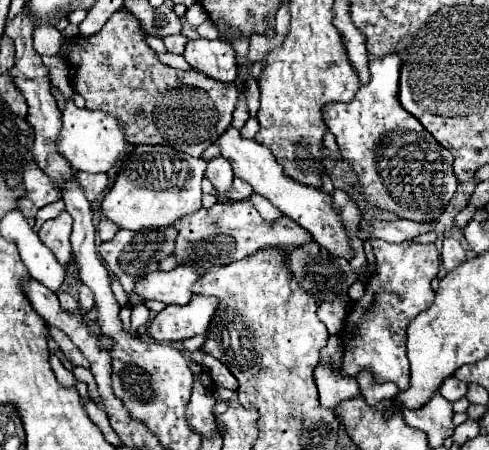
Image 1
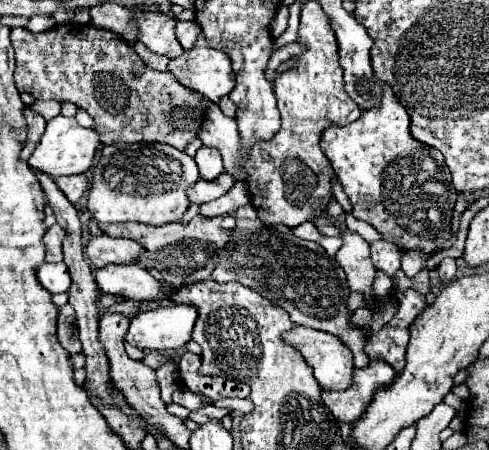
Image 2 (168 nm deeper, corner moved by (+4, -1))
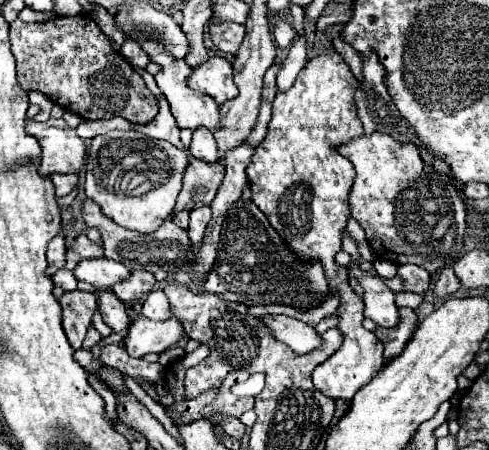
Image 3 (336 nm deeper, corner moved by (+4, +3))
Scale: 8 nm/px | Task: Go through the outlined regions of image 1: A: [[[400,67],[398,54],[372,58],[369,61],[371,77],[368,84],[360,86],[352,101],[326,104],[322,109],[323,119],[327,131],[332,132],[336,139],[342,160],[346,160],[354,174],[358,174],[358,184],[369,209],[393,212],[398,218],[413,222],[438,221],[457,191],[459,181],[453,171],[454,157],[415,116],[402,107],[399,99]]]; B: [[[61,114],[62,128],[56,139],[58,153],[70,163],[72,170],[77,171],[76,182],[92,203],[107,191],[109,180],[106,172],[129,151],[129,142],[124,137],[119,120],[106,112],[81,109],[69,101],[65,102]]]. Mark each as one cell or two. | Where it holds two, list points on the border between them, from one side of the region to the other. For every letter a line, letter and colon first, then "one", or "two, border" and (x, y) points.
A: one
B: two, border (77, 171), (91, 172), (105, 173)

